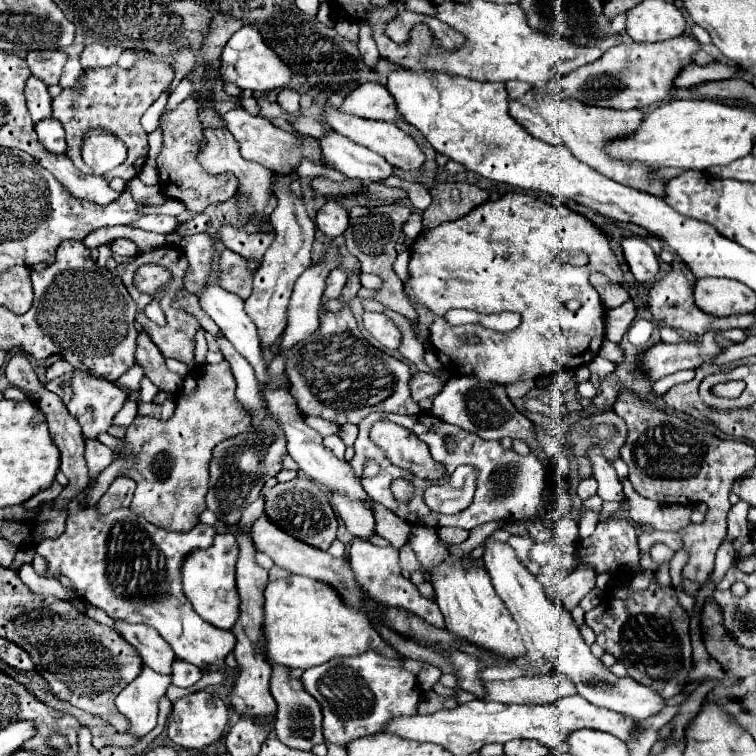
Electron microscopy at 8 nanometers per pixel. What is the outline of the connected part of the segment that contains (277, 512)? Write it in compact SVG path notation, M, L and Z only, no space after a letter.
M295 478L291 482L277 484L275 488L265 490L265 512L277 526L281 526L281 530L285 530L287 534L295 536L297 540L301 540L309 546L327 550L331 546L331 542L335 540L337 518L329 504L329 498L321 490L321 486L317 486L315 482L311 482L307 478Z

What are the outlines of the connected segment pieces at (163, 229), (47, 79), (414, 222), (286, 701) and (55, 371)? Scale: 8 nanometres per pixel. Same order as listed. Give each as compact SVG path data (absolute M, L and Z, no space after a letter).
M141 216L141 220L133 220L133 224L129 224L129 226L169 234L169 232L177 230L179 224L175 218L169 218L169 216Z
M33 50L27 54L27 64L33 76L43 80L47 86L59 84L59 76L61 76L65 62L67 62L67 56L59 50L45 50L45 52Z
M419 212L411 214L409 220L405 222L405 228L403 228L402 231L407 238L413 238L413 240L415 240L415 238L421 234L421 214L419 214Z
M273 664L273 674L271 674L271 694L277 702L277 714L275 714L275 736L289 748L299 748L299 750L311 750L315 744L325 742L323 730L321 730L321 708L309 692L305 692L303 684L299 678L289 676L291 668L285 668L281 664Z
M59 360L59 362L55 362L55 364L47 370L47 380L55 380L55 378L67 374L67 372L73 372L73 370L75 370L75 368L73 368L69 362Z

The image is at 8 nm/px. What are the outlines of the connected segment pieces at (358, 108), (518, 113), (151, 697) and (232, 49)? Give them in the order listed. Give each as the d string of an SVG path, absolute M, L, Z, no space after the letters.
M365 82L357 86L343 100L343 104L339 106L339 112L361 116L367 120L379 120L379 122L393 122L399 116L393 96L387 92L385 86L377 82Z
M509 100L509 114L511 114L531 136L535 136L535 138L539 138L539 140L543 140L543 142L549 142L549 144L553 144L553 146L563 146L563 144L561 144L561 138L553 136L549 124L545 124L545 120L543 120L537 112L533 112L529 106L523 106L523 104L519 104L517 100L515 100L515 102Z
M143 668L143 672L117 696L115 704L121 714L129 720L129 734L135 738L143 738L157 724L157 708L159 698L165 696L167 686L171 684L171 676L159 676L151 668Z
M243 26L241 30L237 30L223 50L223 64L221 64L223 84L231 82L241 88L249 88L253 92L271 92L287 88L291 78L293 70L289 68L289 64L285 64L285 60L281 60L281 56L277 56L277 52L273 52L265 44L259 28L255 26Z

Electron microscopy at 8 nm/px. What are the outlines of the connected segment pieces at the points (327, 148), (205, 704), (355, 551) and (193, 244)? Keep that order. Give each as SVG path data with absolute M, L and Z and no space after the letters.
M329 132L327 136L323 136L319 144L323 164L339 170L347 178L357 178L361 182L383 182L393 176L393 166L379 154L351 142L337 132Z
M199 690L199 692L187 694L187 696L179 698L177 702L173 702L173 710L167 718L167 734L177 746L203 750L209 744L213 744L215 740L219 740L219 736L223 734L223 730L227 726L227 716L229 716L229 708L221 698L217 698L205 690Z
M353 538L351 542L351 550L349 550L349 562L351 562L351 568L353 568L353 574L355 574L355 580L357 584L361 584L361 588L377 602L381 602L383 606L391 606L391 608L403 608L415 616L419 616L421 620L425 620L427 624L431 626L437 626L437 628L445 628L443 624L443 614L439 612L439 606L427 598L423 598L417 588L411 584L411 580L403 578L401 574L401 566L399 564L399 550L388 547L379 547L368 540L357 540Z
M209 234L186 236L179 244L189 263L183 284L193 294L201 284L207 284L207 276L211 274L211 260L215 256L213 244L215 238Z

